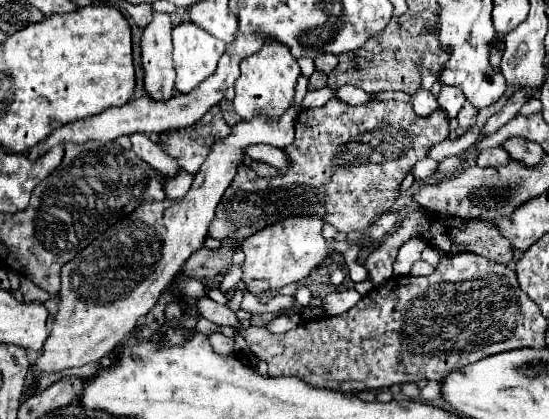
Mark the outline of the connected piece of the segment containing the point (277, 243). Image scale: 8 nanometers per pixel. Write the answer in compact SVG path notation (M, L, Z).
M295 216L267 226L265 230L253 234L253 238L245 240L241 244L241 250L245 252L245 262L241 266L245 290L251 294L277 290L307 278L329 254L329 244L321 236L323 224L325 222L317 216Z

